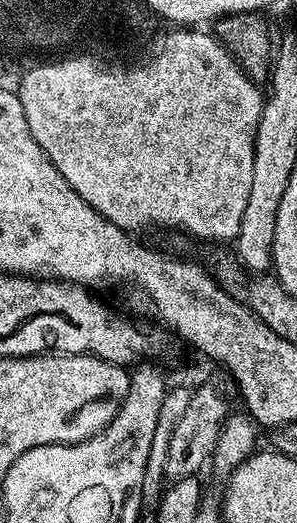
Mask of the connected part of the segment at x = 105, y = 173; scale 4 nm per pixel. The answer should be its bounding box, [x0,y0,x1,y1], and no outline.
[22,28,264,243]

